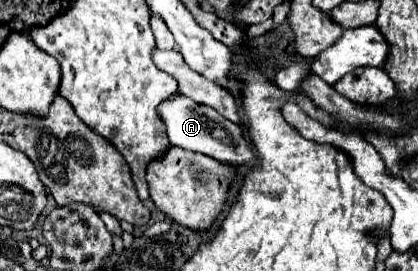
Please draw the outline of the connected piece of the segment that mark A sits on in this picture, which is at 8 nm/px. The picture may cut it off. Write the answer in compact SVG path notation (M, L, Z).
M174 94L158 104L158 114L166 124L168 140L172 146L180 146L184 150L206 154L222 164L244 164L254 158L248 142L242 136L240 126L218 114L214 108L206 104L196 104L184 94Z

